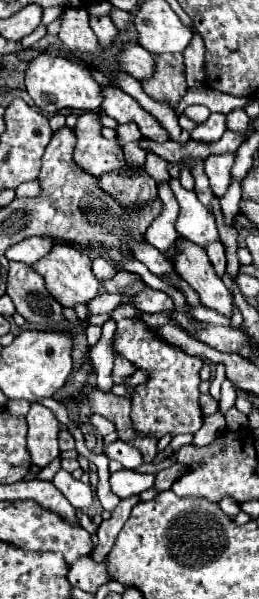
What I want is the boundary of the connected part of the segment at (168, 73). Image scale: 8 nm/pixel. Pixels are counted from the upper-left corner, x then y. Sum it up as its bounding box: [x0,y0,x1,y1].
[141,54,189,110]

